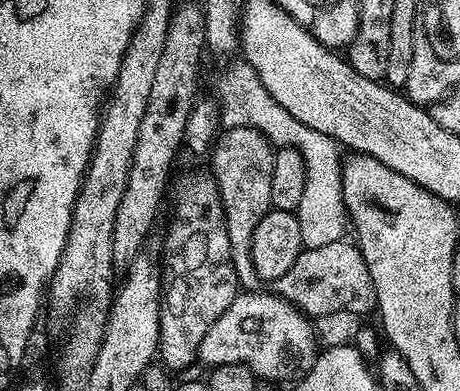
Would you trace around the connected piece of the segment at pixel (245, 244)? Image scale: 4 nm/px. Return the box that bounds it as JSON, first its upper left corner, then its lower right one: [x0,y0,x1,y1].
[211,127,274,291]

